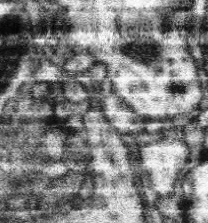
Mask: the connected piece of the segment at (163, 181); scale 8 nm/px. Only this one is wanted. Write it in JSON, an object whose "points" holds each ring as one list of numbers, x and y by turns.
{"points":[[179,140,149,142,139,148,139,163,157,198,175,194,175,180,189,158,190,148]]}

